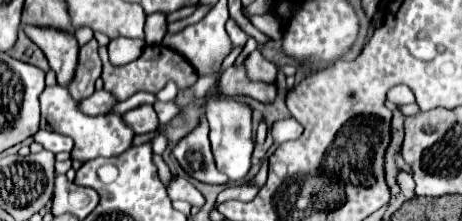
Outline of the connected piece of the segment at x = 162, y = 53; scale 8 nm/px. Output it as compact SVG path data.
M163 44L147 46L137 60L125 64L125 66L113 66L113 64L109 62L109 58L107 58L107 46L101 46L101 48L99 48L99 54L101 54L101 60L103 60L103 74L101 74L101 78L103 78L103 82L105 82L105 90L107 90L107 92L113 92L119 100L127 100L129 96L133 96L135 92L141 90L155 94L159 92L169 80L175 80L181 88L191 86L191 84L197 80L193 66L191 66L181 54L173 52L171 48L165 48Z

